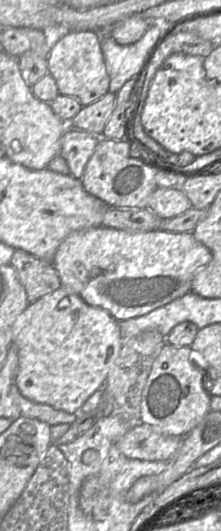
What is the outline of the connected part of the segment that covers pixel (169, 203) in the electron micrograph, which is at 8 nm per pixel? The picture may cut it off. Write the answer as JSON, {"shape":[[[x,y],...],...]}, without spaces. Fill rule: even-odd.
{"shape":[[[157,187],[149,196],[147,209],[155,213],[160,219],[176,217],[188,209],[192,204],[181,187]]]}

